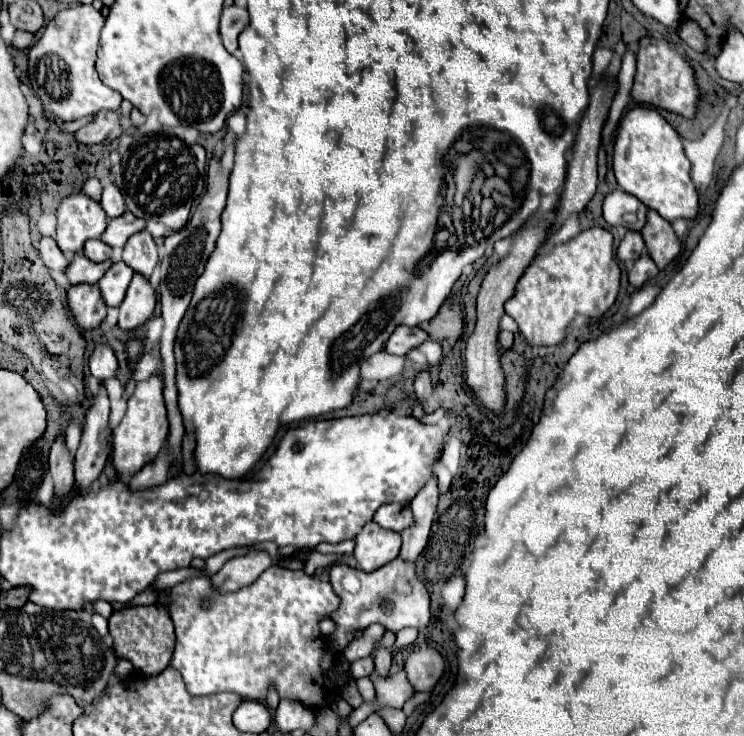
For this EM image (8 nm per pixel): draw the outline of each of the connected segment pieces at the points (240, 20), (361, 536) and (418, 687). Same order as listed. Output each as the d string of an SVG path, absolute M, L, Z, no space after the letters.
M236 4L224 8L220 18L220 36L224 48L230 54L234 54L234 50L238 48L238 36L246 28L246 24L248 24L248 12L244 8L238 8Z
M374 522L364 524L358 530L354 540L356 540L354 556L360 564L360 568L366 572L372 572L372 570L392 562L398 556L400 544L402 544L398 532L384 530Z
M420 646L408 656L404 672L416 692L430 692L444 674L444 658L438 650Z

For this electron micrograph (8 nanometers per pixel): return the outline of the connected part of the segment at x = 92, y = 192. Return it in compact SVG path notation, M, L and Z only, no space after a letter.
M96 178L86 180L82 192L86 192L90 198L94 198L94 200L98 202L98 200L100 200L100 194L102 194L102 184L100 184L100 180L96 180Z

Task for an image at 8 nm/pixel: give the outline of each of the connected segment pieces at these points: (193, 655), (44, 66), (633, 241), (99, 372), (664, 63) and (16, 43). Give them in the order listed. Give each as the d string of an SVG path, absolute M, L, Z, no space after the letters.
M270 566L256 582L240 588L232 594L218 594L212 598L210 608L202 606L202 600L212 594L212 584L208 576L194 576L186 582L164 590L160 600L168 600L170 616L176 628L176 650L170 666L174 666L192 696L206 696L216 692L236 692L250 700L266 700L270 686L276 686L280 698L294 698L308 706L324 708L338 694L332 672L322 674L320 658L326 648L326 636L318 630L318 622L326 618L334 608L338 608L338 596L328 582L306 576L302 570L284 570Z
M72 4L46 26L44 36L30 50L28 76L32 88L42 98L44 106L48 106L54 112L54 116L58 116L60 120L76 120L76 118L92 116L98 110L120 108L122 96L116 90L102 84L94 68L102 26L104 26L104 16L98 10L94 10L92 6Z
M628 230L626 236L622 238L618 250L616 250L618 260L622 260L622 262L634 262L634 260L638 260L642 254L644 254L644 240L642 240L642 234Z
M98 344L94 348L94 352L90 354L88 366L90 366L92 376L102 382L102 380L108 380L108 378L116 376L118 360L116 360L116 356L114 356L114 352L108 344Z
M644 38L640 42L636 78L634 78L634 88L632 88L632 98L638 104L648 104L648 106L682 114L686 118L694 118L698 94L700 92L696 86L694 72L690 64L686 62L684 54L676 50L676 46L672 46L666 38Z
M16 30L14 38L12 38L12 46L14 46L19 53L22 53L25 48L30 46L32 38L34 38L34 34L30 34L30 32L22 32L22 30Z

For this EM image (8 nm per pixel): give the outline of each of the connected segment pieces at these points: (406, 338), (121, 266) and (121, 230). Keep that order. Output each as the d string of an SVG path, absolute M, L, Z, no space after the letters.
M398 326L394 330L394 334L388 338L388 342L384 344L384 352L388 354L396 354L396 356L406 356L408 350L420 346L424 340L428 338L428 334L422 328L408 328L408 326Z
M116 262L110 266L110 270L98 282L102 300L106 302L106 306L120 306L132 276L134 276L132 268L128 268L124 262Z
M124 212L124 216L108 220L108 226L102 234L102 240L112 248L124 248L126 240L132 234L142 232L144 228L146 228L146 220L136 218L132 212Z

